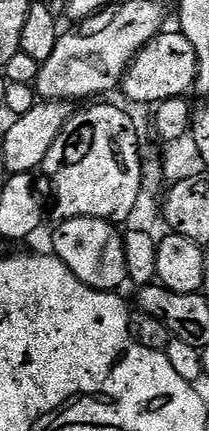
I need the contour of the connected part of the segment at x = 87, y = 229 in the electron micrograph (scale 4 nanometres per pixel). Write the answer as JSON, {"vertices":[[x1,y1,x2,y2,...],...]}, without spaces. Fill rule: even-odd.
{"vertices":[[73,218,58,225,51,244,53,254,85,286,102,292,113,292,122,289,127,280,129,253,124,233,109,220,101,218]]}

